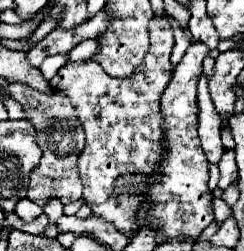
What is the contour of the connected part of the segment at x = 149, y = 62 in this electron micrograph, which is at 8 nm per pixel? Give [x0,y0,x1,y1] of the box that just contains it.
[49,17,173,235]

